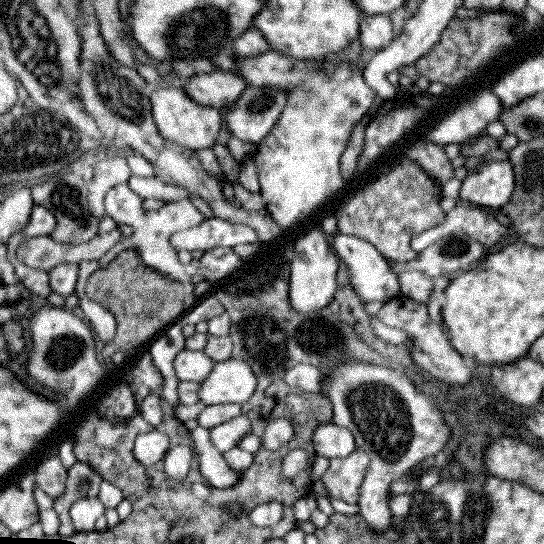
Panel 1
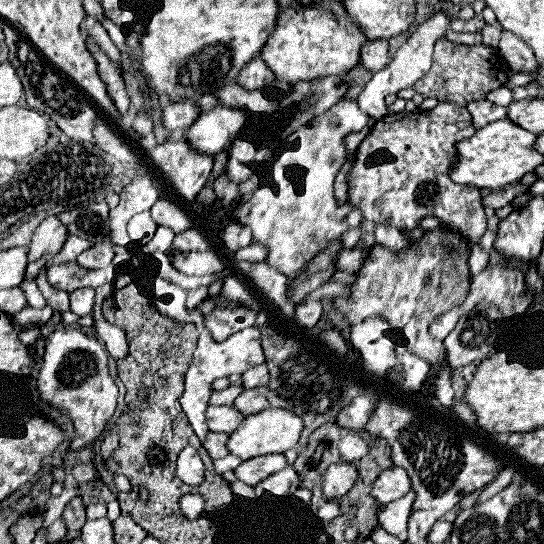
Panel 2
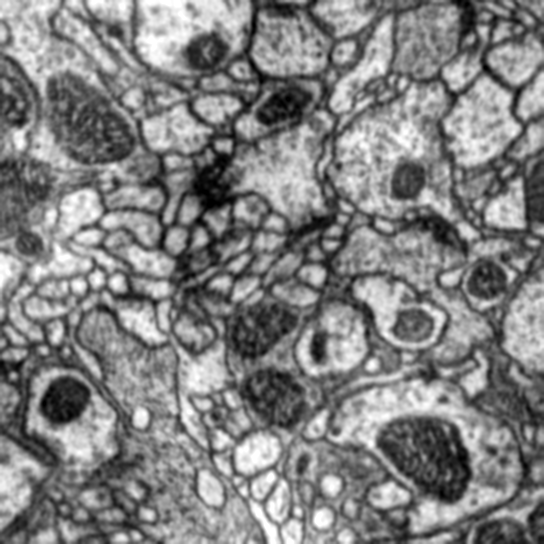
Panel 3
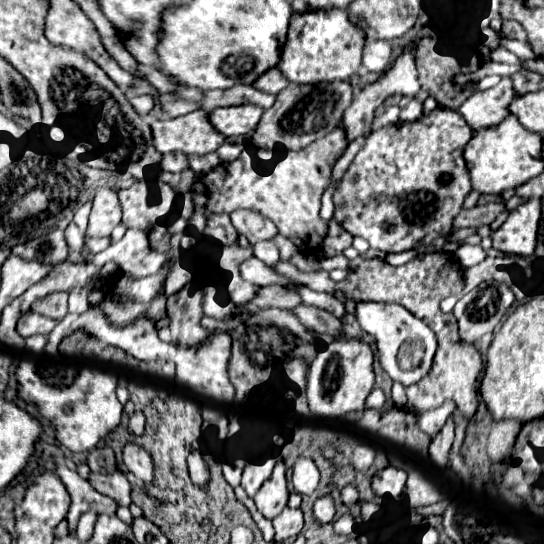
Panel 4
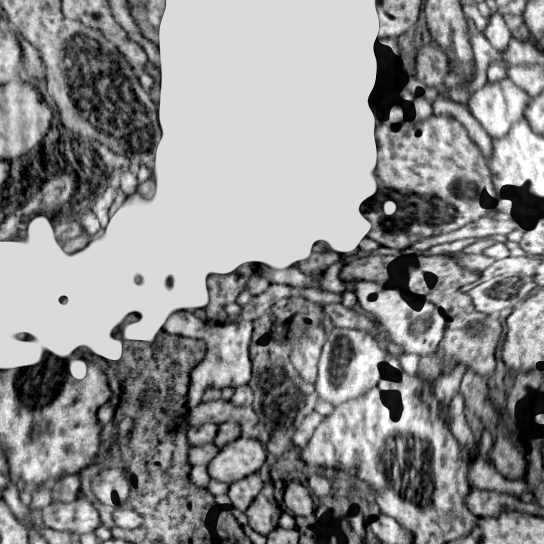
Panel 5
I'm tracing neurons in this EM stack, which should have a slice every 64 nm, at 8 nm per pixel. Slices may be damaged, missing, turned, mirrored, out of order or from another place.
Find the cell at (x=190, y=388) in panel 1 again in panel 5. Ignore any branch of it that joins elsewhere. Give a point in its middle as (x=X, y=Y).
(x=197, y=456)

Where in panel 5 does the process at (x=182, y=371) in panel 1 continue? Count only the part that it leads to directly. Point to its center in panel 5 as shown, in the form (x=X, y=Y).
(x=203, y=435)

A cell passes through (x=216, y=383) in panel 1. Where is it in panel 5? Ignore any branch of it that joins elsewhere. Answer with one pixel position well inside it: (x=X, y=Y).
(x=239, y=460)

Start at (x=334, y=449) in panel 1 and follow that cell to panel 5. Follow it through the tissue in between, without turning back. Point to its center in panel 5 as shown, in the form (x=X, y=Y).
(x=387, y=530)

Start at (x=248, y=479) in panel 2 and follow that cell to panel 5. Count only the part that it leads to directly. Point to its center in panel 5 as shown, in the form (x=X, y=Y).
(x=243, y=494)

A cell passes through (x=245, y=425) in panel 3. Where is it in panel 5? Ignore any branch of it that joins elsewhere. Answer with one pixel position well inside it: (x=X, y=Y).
(x=227, y=433)

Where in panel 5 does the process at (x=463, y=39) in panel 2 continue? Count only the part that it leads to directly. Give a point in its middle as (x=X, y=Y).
(x=517, y=7)

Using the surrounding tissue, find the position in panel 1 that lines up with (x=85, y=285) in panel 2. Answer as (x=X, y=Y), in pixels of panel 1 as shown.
(x=63, y=266)

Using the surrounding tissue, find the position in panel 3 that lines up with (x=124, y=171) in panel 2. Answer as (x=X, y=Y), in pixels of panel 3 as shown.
(x=64, y=183)

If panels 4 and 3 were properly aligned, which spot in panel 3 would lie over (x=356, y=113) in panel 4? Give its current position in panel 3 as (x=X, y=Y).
(x=334, y=100)

